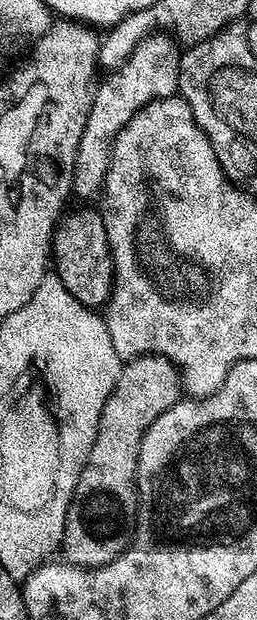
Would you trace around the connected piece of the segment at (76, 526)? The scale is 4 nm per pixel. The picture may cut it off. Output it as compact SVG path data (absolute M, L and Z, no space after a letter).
M153 353L140 355L123 366L108 401L104 401L92 453L88 453L88 461L80 473L80 481L76 481L72 501L68 505L60 548L61 554L66 554L63 555L65 562L93 569L116 561L116 557L126 552L134 534L134 516L138 514L138 487L134 483L134 474L138 468L140 441L152 425L152 421L156 421L160 413L172 409L172 405L178 402L182 394L182 381L178 368L162 355Z

